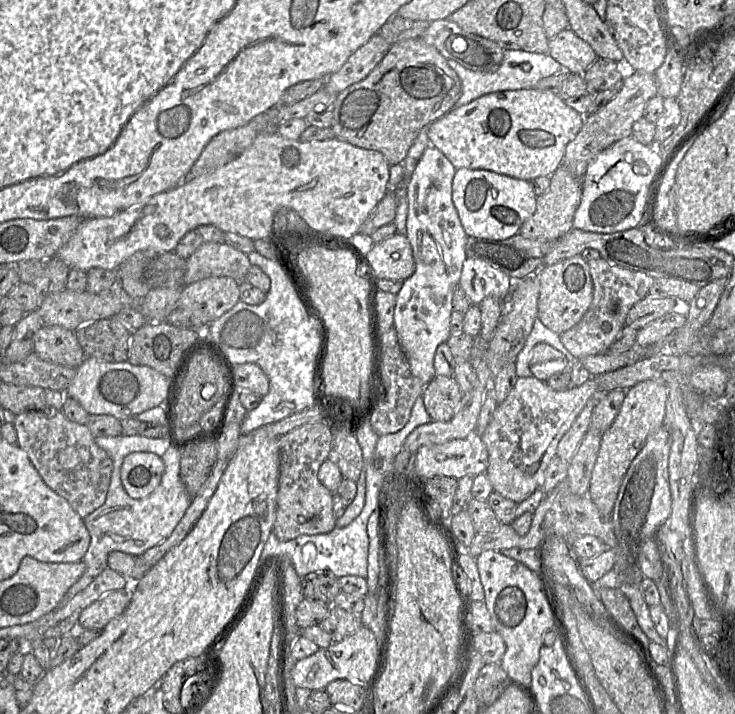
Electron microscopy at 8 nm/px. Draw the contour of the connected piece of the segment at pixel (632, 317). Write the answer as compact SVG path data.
M646 296L629 310L625 325L636 330L646 327L649 323L673 311L676 298Z

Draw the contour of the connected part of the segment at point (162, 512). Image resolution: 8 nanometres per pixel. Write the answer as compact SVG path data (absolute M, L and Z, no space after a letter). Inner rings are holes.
M120 435L96 437L95 441L112 460L113 470L110 486L105 503L83 518L91 538L88 550L82 559L86 569L79 580L69 588L59 607L84 590L101 572L108 568L110 552L120 551L132 556L139 556L168 538L192 501L192 497L180 478L182 450L170 445L167 438L155 439L141 435ZM133 452L152 452L162 458L165 466L159 485L143 499L131 498L121 481L123 461L127 455Z

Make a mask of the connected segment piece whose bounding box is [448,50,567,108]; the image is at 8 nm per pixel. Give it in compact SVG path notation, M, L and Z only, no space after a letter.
M505 50L500 67L494 72L477 72L466 69L454 60L448 60L451 67L461 80L462 93L454 108L464 106L486 94L510 90L531 89L541 79L567 70L549 54L525 52L521 50Z

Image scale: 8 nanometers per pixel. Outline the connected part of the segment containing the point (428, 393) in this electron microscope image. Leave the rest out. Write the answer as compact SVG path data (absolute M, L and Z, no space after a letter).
M435 376L426 385L422 397L433 421L448 422L457 413L463 393L453 377Z

